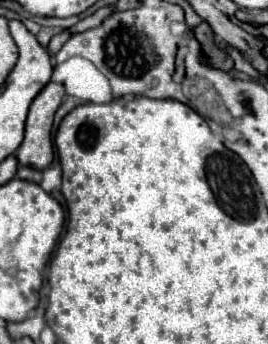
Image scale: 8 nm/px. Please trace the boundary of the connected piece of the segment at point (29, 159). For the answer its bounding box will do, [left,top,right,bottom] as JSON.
[17,82,65,170]

